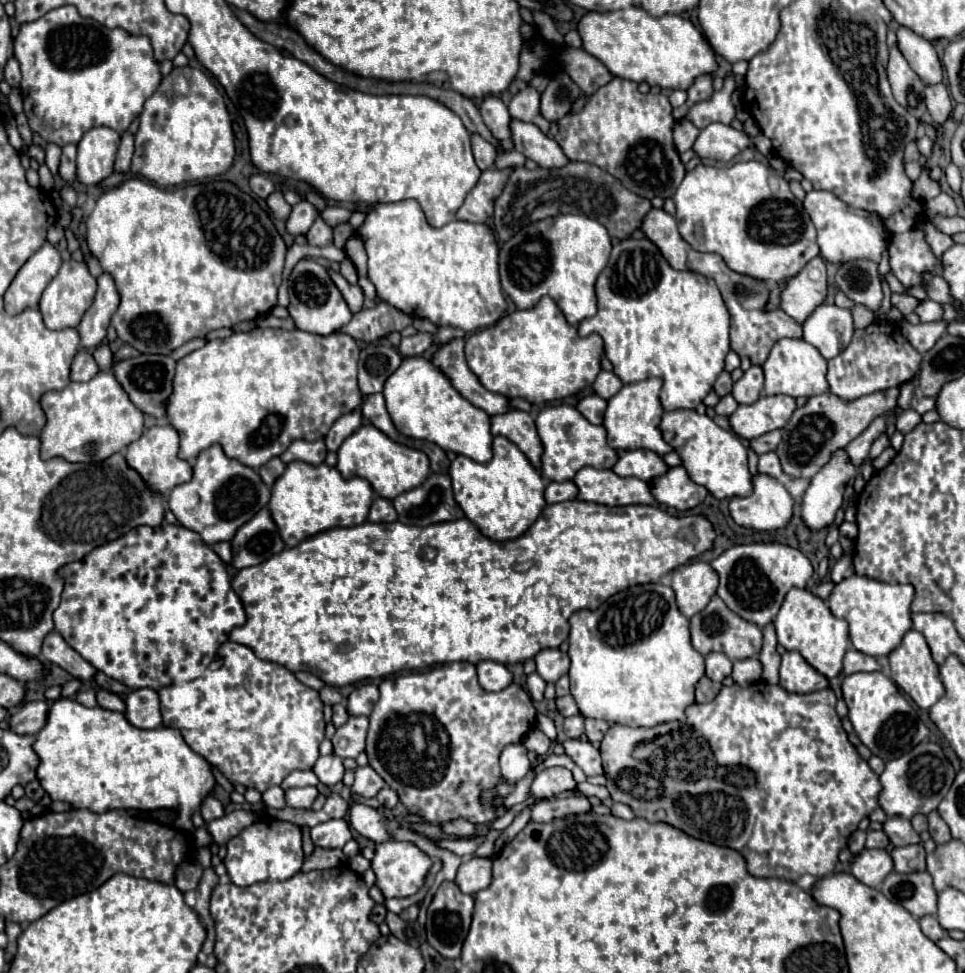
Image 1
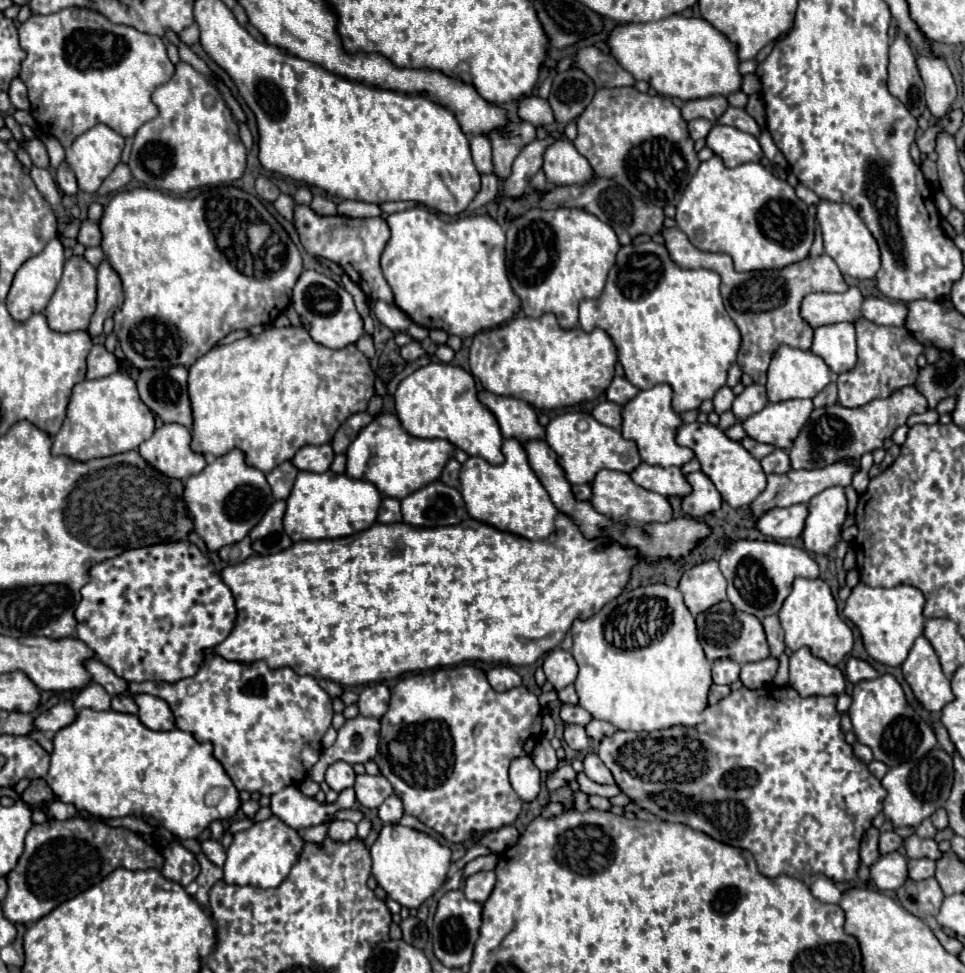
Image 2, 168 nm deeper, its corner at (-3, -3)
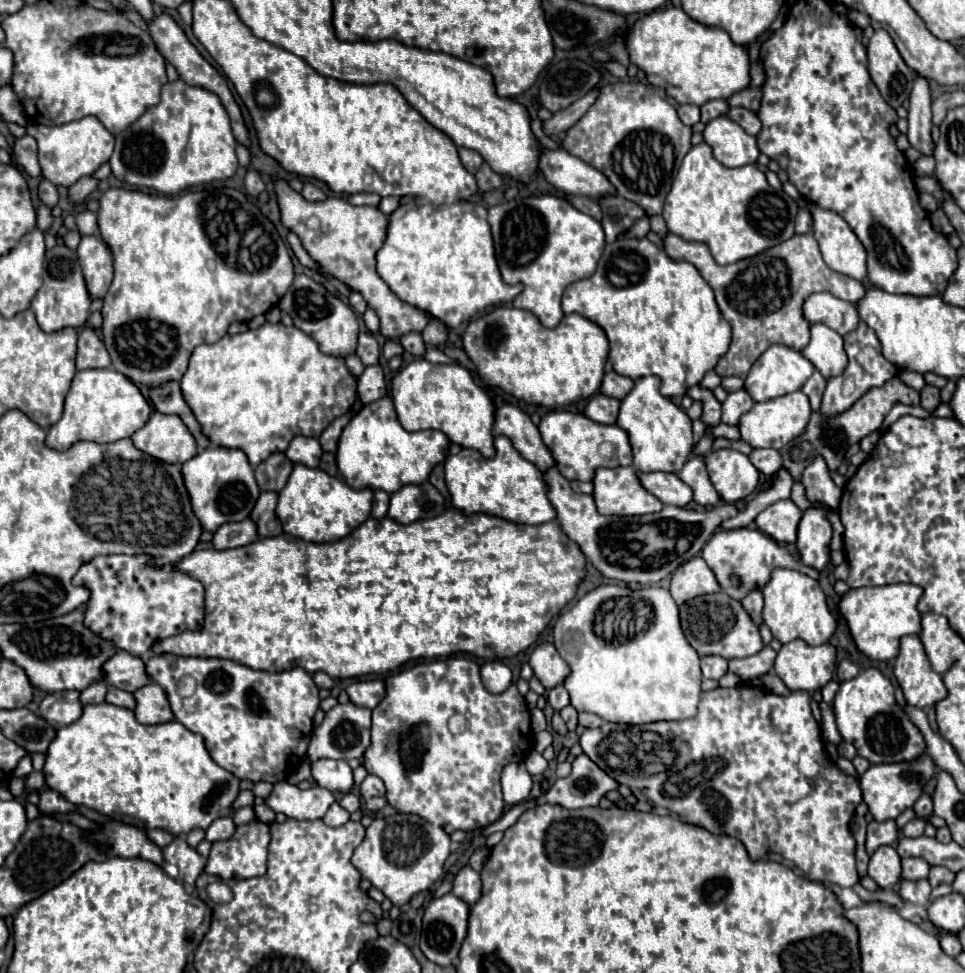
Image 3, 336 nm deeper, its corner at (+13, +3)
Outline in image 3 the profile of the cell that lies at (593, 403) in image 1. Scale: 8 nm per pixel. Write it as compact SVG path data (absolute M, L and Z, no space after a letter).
M596 394L588 400L586 404L586 416L598 424L616 424L618 420L618 410L620 410L620 400Z

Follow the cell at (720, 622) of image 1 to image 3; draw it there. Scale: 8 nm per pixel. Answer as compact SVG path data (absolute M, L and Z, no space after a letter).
M716 592L710 596L698 596L690 602L684 602L680 606L680 622L682 622L686 640L692 644L692 648L700 656L716 654L726 660L732 660L732 658L752 656L764 648L758 626L752 622L752 618L740 606L740 602L730 598L724 592Z

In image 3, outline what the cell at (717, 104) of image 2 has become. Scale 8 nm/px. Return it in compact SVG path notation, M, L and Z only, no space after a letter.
M712 100L712 102L706 102L706 104L702 106L702 122L706 124L706 122L718 118L718 116L724 116L728 110L730 110L730 106L728 106L726 100Z

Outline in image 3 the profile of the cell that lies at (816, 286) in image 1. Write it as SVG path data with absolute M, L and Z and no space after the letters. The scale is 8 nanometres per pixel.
M812 294L804 302L804 316L810 324L826 324L828 328L836 330L838 334L848 334L856 330L860 318L856 314L856 308L848 300L840 300L832 294Z

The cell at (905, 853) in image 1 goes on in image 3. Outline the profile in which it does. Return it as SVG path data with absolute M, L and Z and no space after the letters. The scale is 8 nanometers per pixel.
M904 858L902 860L902 878L904 880L920 880L928 878L930 864L924 858Z

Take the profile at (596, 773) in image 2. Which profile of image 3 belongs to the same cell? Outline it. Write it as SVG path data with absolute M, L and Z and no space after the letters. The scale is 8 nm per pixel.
M580 754L572 762L570 776L558 778L544 794L544 800L568 808L598 806L606 792L616 788L618 782L614 778L610 778L602 768L598 768L586 754Z

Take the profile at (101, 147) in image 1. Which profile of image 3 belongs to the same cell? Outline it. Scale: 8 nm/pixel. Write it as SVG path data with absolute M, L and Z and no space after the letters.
M86 116L62 126L42 126L28 124L26 132L38 140L38 158L42 166L42 176L52 184L72 186L76 180L94 174L104 162L108 162L114 146L114 136L104 128L96 116Z

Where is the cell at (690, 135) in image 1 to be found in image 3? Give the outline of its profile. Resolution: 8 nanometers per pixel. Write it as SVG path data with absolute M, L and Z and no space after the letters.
M682 104L682 106L678 106L678 116L686 126L694 126L700 120L700 106Z

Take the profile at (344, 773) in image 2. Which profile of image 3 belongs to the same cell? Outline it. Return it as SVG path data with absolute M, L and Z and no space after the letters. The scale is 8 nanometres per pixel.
M322 758L312 764L312 778L326 790L330 792L350 792L354 786L352 778L352 768L348 766L346 760L332 760L332 758Z

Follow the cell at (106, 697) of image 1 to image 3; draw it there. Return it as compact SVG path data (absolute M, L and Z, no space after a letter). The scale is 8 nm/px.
M108 686L106 702L108 702L108 704L114 704L114 706L124 706L124 708L130 708L130 710L136 708L136 698L134 698L134 694L132 694L132 692L126 692L126 690L120 690L120 688L116 688L116 686Z

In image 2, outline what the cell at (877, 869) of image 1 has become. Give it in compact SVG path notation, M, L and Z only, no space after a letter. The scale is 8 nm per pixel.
M890 852L886 856L880 856L872 866L870 866L870 884L876 886L878 890L896 890L904 880L908 878L906 874L906 856L900 852Z

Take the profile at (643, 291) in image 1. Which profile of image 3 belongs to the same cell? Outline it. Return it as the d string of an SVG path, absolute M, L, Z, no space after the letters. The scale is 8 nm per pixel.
M628 238L606 244L592 278L572 282L562 294L564 314L580 314L596 322L610 340L610 362L614 370L632 380L644 376L660 376L664 396L684 396L686 390L698 384L710 372L730 346L730 324L722 318L714 300L712 288L700 278L700 272L682 260L672 260L664 250L654 246L648 238Z

